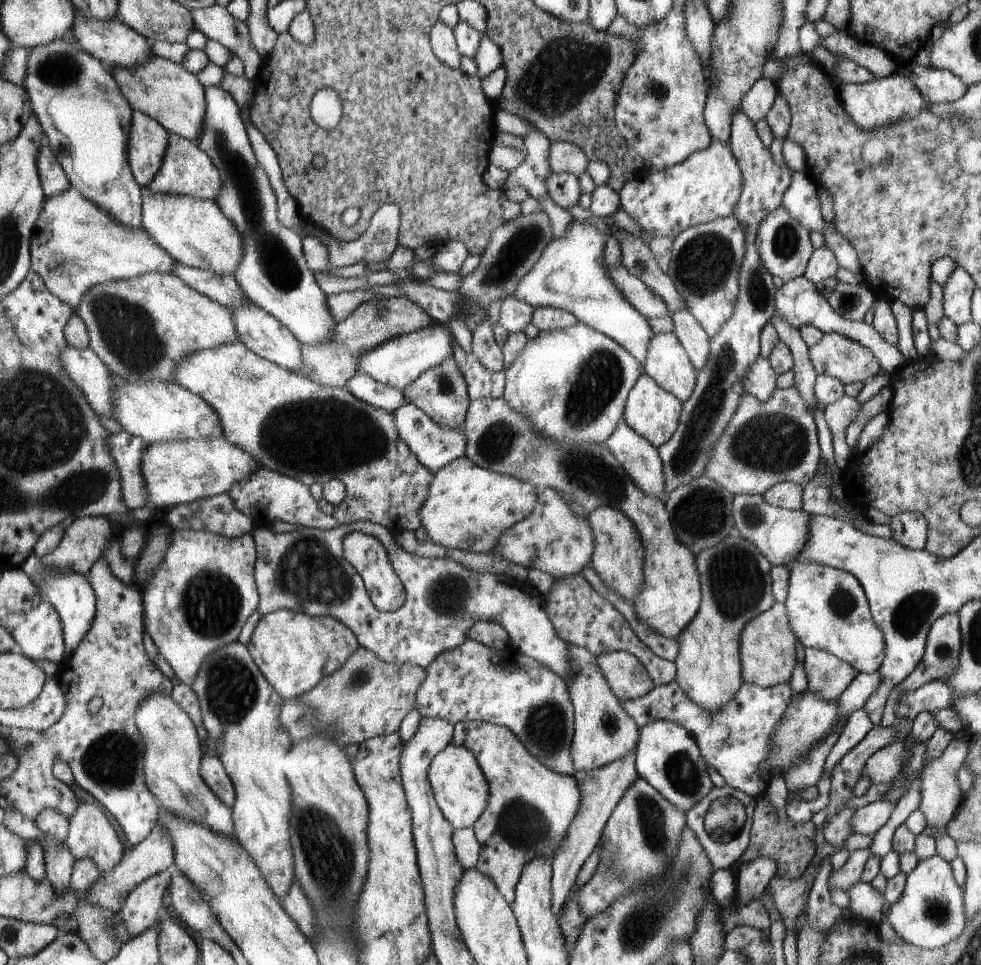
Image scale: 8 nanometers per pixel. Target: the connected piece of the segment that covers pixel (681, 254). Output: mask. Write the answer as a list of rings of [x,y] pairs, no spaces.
[[[733,217],[717,218],[703,225],[683,230],[673,240],[671,261],[667,275],[672,279],[679,295],[687,302],[687,308],[710,338],[719,333],[722,325],[733,315],[739,293],[738,275],[745,253],[745,236],[740,223]]]

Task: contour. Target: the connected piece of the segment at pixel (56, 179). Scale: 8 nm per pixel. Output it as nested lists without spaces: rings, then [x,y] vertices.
[[[45,140],[39,146],[36,157],[36,170],[46,197],[53,197],[66,192],[70,187],[69,178],[60,166],[59,159]]]

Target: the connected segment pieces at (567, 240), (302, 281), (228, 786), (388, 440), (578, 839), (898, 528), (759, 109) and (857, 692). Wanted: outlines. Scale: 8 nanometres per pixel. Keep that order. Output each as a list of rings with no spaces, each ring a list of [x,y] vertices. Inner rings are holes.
[[[574,221],[562,239],[548,243],[532,270],[519,280],[510,297],[534,309],[555,308],[573,314],[580,323],[615,340],[641,364],[643,370],[647,344],[654,334],[647,318],[618,294],[609,279],[602,257],[605,242],[606,237],[592,224]]]
[[[203,87],[206,112],[203,118],[203,132],[195,143],[203,150],[216,167],[221,178],[219,193],[215,203],[222,214],[234,223],[241,236],[242,254],[233,272],[233,277],[245,296],[260,308],[272,314],[292,334],[304,344],[323,345],[331,339],[331,330],[338,323],[333,322],[326,306],[326,295],[319,289],[315,276],[306,262],[301,236],[292,227],[284,226],[277,217],[277,196],[272,188],[269,176],[256,160],[243,118],[241,108],[234,102],[232,95],[222,87]]]
[[[204,753],[201,760],[200,776],[204,779],[206,786],[227,807],[232,809],[236,802],[235,788],[220,759]]]
[[[240,341],[214,348],[202,349],[189,354],[183,361],[179,362],[179,365],[175,366],[175,377],[173,379],[175,384],[179,384],[182,388],[203,398],[204,402],[207,402],[219,416],[223,436],[228,439],[228,442],[231,442],[234,446],[240,447],[245,453],[251,454],[259,461],[262,467],[296,479],[302,484],[305,484],[308,488],[316,483],[323,485],[332,479],[341,480],[346,487],[346,498],[335,507],[334,513],[332,514],[340,524],[345,525],[358,521],[372,521],[384,525],[393,533],[400,531],[414,532],[421,526],[419,510],[423,507],[424,501],[428,496],[430,483],[433,481],[434,475],[433,472],[428,470],[428,467],[425,467],[418,458],[416,458],[416,455],[408,448],[407,442],[404,442],[404,440],[400,438],[392,413],[366,404],[364,401],[351,395],[346,387],[328,388],[327,386],[319,385],[318,383],[304,378],[300,373],[286,370],[258,356],[255,352],[247,350],[247,346],[244,346]]]
[[[637,746],[636,749],[627,754],[627,757],[619,758],[619,761],[608,763],[600,769],[588,772],[576,771],[573,774],[579,787],[581,803],[571,825],[567,828],[567,833],[563,836],[564,840],[559,846],[559,851],[556,851],[552,860],[551,910],[556,916],[560,916],[565,900],[571,894],[571,888],[576,882],[580,867],[586,858],[594,852],[606,821],[610,818],[612,811],[628,787],[639,777],[635,767],[636,754]]]
[[[916,511],[903,512],[891,518],[892,538],[909,549],[924,549],[927,543],[927,520]]]
[[[762,76],[749,88],[739,108],[751,118],[765,117],[778,93],[776,82]]]
[[[881,672],[858,673],[850,686],[837,698],[840,717],[849,717],[855,710],[862,708],[865,702],[879,687]]]

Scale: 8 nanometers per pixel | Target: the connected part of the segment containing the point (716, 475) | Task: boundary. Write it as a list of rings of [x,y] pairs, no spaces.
[[[776,387],[761,403],[744,391],[733,417],[715,442],[703,474],[733,494],[763,495],[776,483],[792,481],[805,487],[817,474],[820,462],[813,412],[796,387]]]

